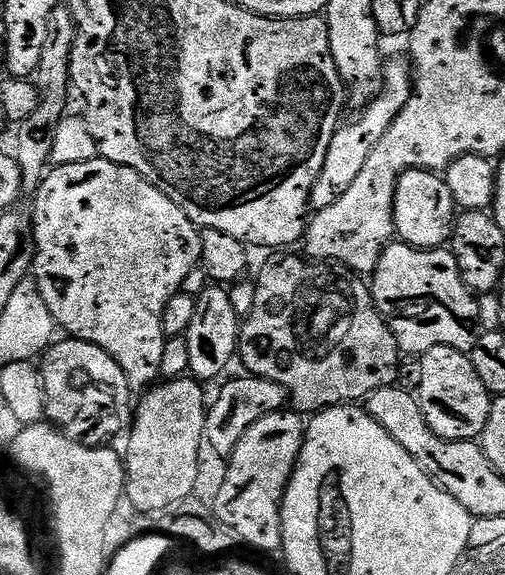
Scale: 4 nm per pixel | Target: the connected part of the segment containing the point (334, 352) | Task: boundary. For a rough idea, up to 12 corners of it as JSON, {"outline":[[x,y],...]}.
{"outline":[[270,262],[237,357],[297,413],[398,378],[371,287]]}

